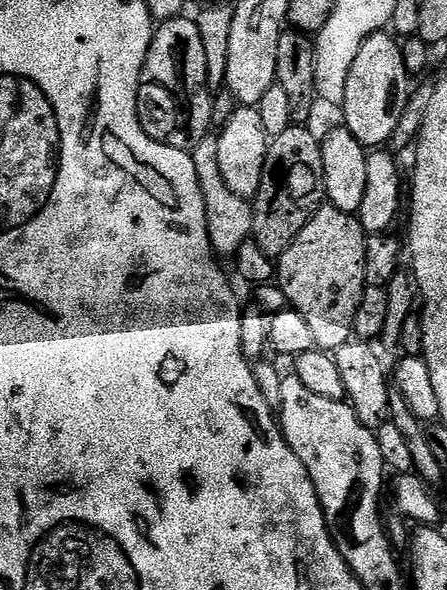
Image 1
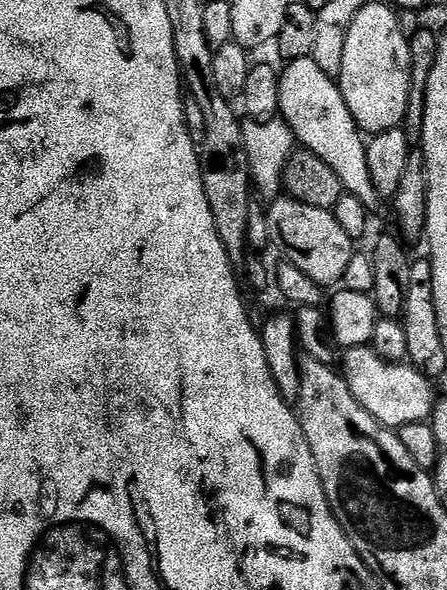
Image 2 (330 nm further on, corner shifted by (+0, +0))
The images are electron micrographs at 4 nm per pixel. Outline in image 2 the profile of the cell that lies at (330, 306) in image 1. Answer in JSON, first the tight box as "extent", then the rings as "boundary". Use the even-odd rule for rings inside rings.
{"extent":[266,194,354,285],"boundary":[[[287,194],[271,201],[266,209],[271,243],[280,247],[283,259],[315,284],[339,285],[354,253],[354,237],[338,226],[335,215],[326,208],[306,206]]]}

